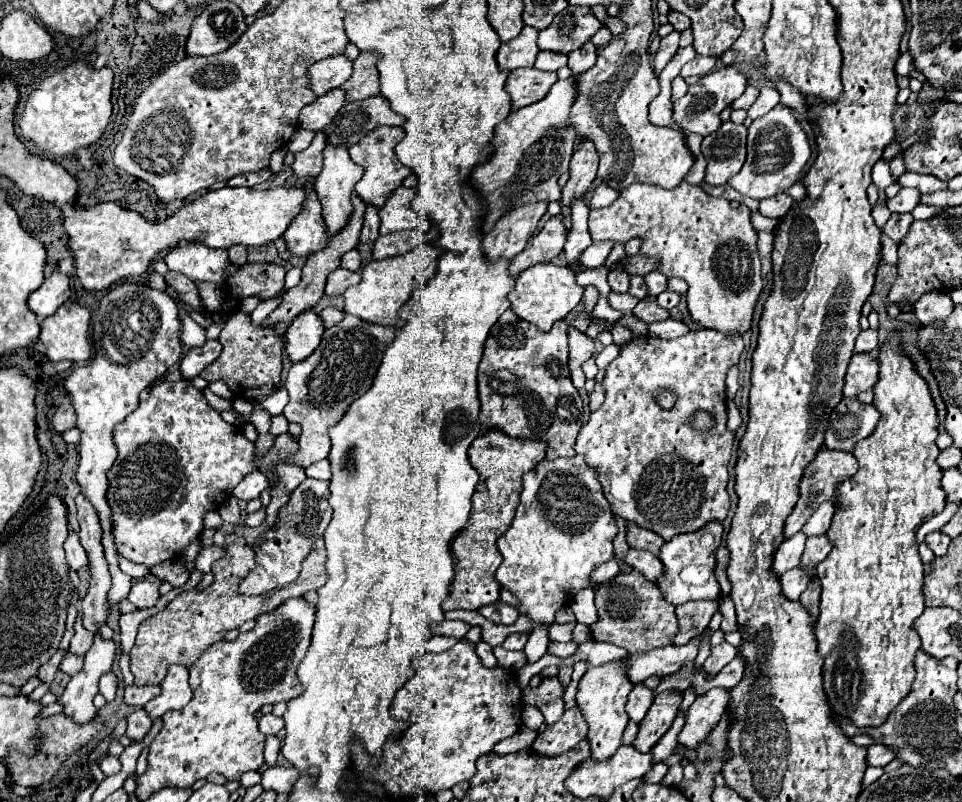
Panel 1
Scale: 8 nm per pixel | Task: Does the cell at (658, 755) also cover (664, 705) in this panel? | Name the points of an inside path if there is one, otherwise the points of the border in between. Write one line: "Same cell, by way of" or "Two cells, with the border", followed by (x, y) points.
Two cells, with the border (651, 751), (655, 747), (655, 744), (657, 744), (657, 742), (659, 742), (659, 740), (671, 729), (673, 722), (676, 720), (676, 717), (680, 712)

